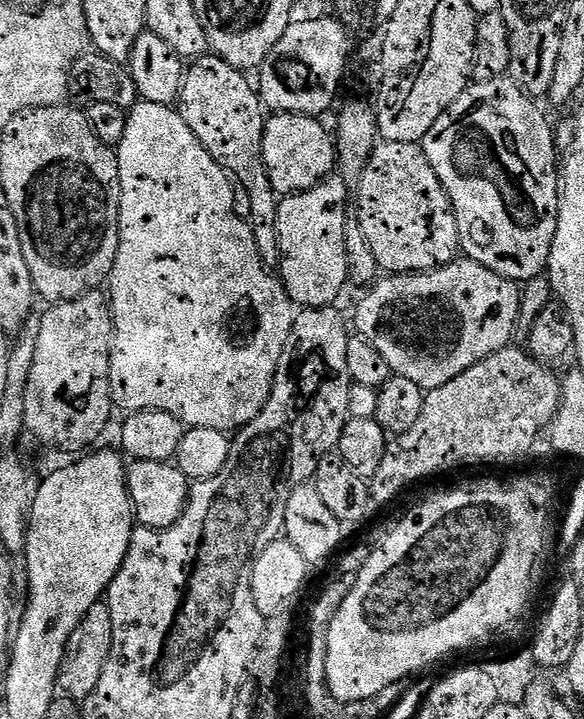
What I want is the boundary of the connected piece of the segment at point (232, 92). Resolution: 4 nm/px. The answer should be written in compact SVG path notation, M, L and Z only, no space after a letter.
M201 56L185 71L178 111L186 126L194 130L198 142L202 142L204 149L214 158L214 162L218 162L218 166L237 185L245 188L250 198L250 216L247 221L252 225L258 254L266 266L276 266L280 262L276 225L280 200L264 165L266 112L253 81L251 84L244 76L247 75L241 69L230 66L220 56Z

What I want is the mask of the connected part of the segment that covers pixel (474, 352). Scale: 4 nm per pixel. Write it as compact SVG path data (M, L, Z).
M457 258L451 264L435 268L433 272L388 274L383 278L377 279L363 293L365 296L356 308L355 335L370 342L370 346L386 358L393 374L410 379L423 390L446 386L446 382L458 378L458 374L470 370L470 366L513 343L512 335L522 315L521 289L517 281L508 280L467 258Z

